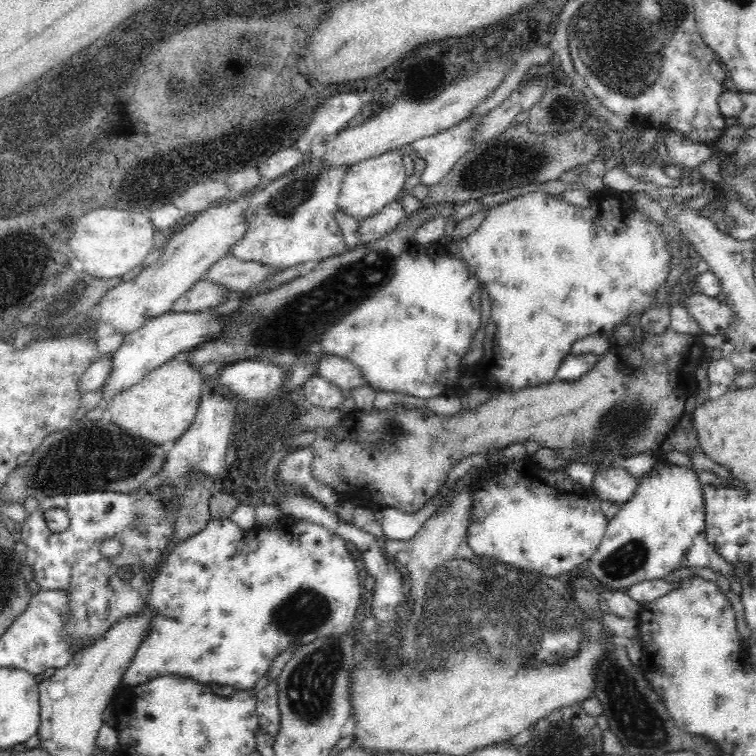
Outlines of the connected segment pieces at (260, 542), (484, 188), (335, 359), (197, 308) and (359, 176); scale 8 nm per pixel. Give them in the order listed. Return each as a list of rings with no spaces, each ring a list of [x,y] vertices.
[[[284,516],[274,530],[261,530],[258,527],[251,530],[241,530],[230,518],[211,518],[210,522],[198,534],[177,544],[163,562],[160,574],[152,584],[150,600],[148,601],[150,607],[156,613],[154,614],[154,624],[150,627],[146,642],[142,642],[142,646],[136,652],[135,659],[132,659],[129,669],[126,670],[122,685],[136,686],[156,677],[178,675],[192,679],[200,685],[206,685],[210,689],[213,684],[218,684],[218,686],[232,686],[236,691],[249,691],[253,689],[260,678],[266,676],[268,668],[281,652],[294,647],[295,653],[300,648],[310,646],[312,642],[316,642],[320,638],[346,636],[346,633],[350,633],[352,623],[356,619],[356,613],[361,604],[361,580],[364,575],[362,566],[352,559],[350,552],[346,549],[346,541],[318,523]]]
[[[513,122],[502,136],[461,156],[452,171],[441,182],[429,188],[429,195],[422,204],[432,206],[432,204],[446,202],[464,203],[470,198],[480,198],[485,194],[498,194],[498,192],[528,186],[528,184],[544,184],[559,180],[566,172],[591,162],[594,154],[605,154],[605,148],[600,146],[599,140],[586,136],[582,130],[574,130],[566,134],[533,134],[529,132],[526,123],[514,124]]]
[[[322,353],[317,374],[348,393],[358,386],[369,386],[364,380],[361,370],[350,360],[334,354]]]
[[[202,278],[175,302],[172,311],[199,313],[210,310],[220,306],[229,291],[219,284],[214,284],[206,278]]]
[[[397,149],[378,155],[376,158],[363,160],[349,168],[341,183],[338,197],[339,210],[360,222],[378,214],[390,202],[398,200],[397,197],[402,192],[407,179],[404,160],[403,154]]]

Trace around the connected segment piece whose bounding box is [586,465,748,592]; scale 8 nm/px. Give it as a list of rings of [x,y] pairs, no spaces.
[[[664,465],[654,474],[646,473],[639,479],[636,494],[625,502],[618,514],[608,521],[607,529],[602,538],[598,550],[586,562],[586,570],[590,579],[596,579],[607,590],[625,591],[636,584],[664,579],[673,570],[678,568],[701,569],[710,568],[715,573],[734,579],[739,583],[748,572],[741,571],[740,564],[726,562],[706,541],[704,497],[702,497],[702,485],[696,477],[696,473],[690,468],[680,465]]]

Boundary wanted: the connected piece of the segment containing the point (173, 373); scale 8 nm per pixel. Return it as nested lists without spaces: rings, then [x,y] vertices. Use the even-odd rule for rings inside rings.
[[[172,358],[146,374],[130,390],[114,396],[106,410],[111,414],[111,422],[129,435],[161,447],[168,441],[176,442],[190,428],[206,386],[207,382],[193,365]]]

